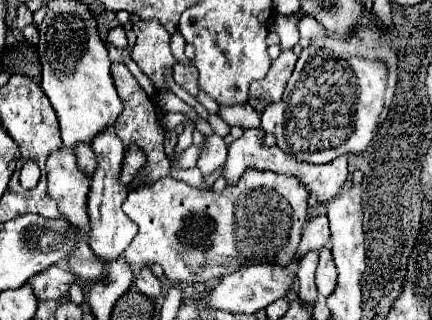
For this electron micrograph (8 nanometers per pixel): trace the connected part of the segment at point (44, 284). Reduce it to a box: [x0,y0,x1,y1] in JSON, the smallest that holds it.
[29,266,75,300]

